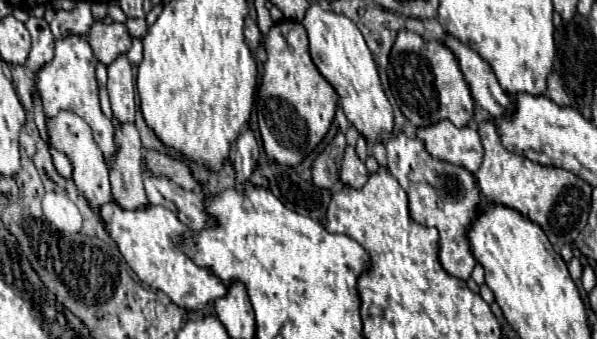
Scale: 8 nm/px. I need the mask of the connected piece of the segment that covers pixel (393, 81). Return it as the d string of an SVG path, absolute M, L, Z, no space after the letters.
M402 29L390 51L388 79L400 111L416 127L434 125L442 119L452 121L456 127L466 127L474 117L470 87L460 71L456 55L442 41L426 41L420 35Z

